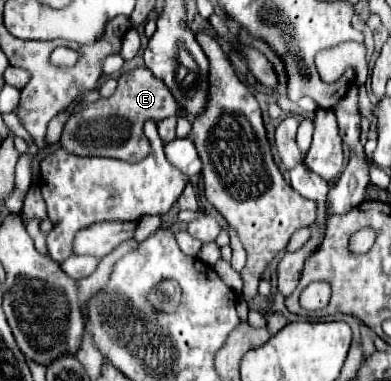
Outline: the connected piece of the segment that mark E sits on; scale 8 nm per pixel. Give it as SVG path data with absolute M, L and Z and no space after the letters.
M136 68L118 78L118 90L110 98L96 100L94 104L86 106L80 114L70 116L62 132L60 144L76 156L106 156L116 160L138 162L150 152L148 140L142 132L144 122L158 122L168 116L176 116L176 112L176 100L172 98L164 82L156 80L148 68Z

